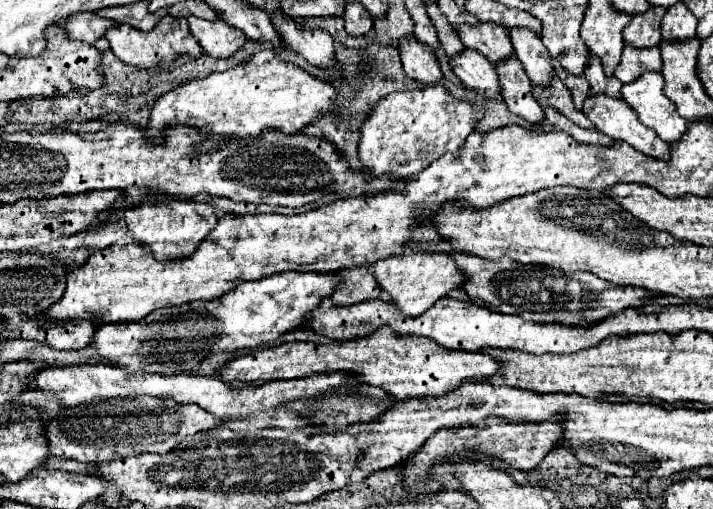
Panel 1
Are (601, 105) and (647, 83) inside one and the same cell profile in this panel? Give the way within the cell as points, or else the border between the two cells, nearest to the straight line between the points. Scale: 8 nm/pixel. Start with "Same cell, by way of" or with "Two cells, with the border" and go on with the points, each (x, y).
Two cells, with the border (622, 98), (637, 114), (639, 121), (645, 127), (655, 131), (659, 139), (662, 139), (670, 146)

